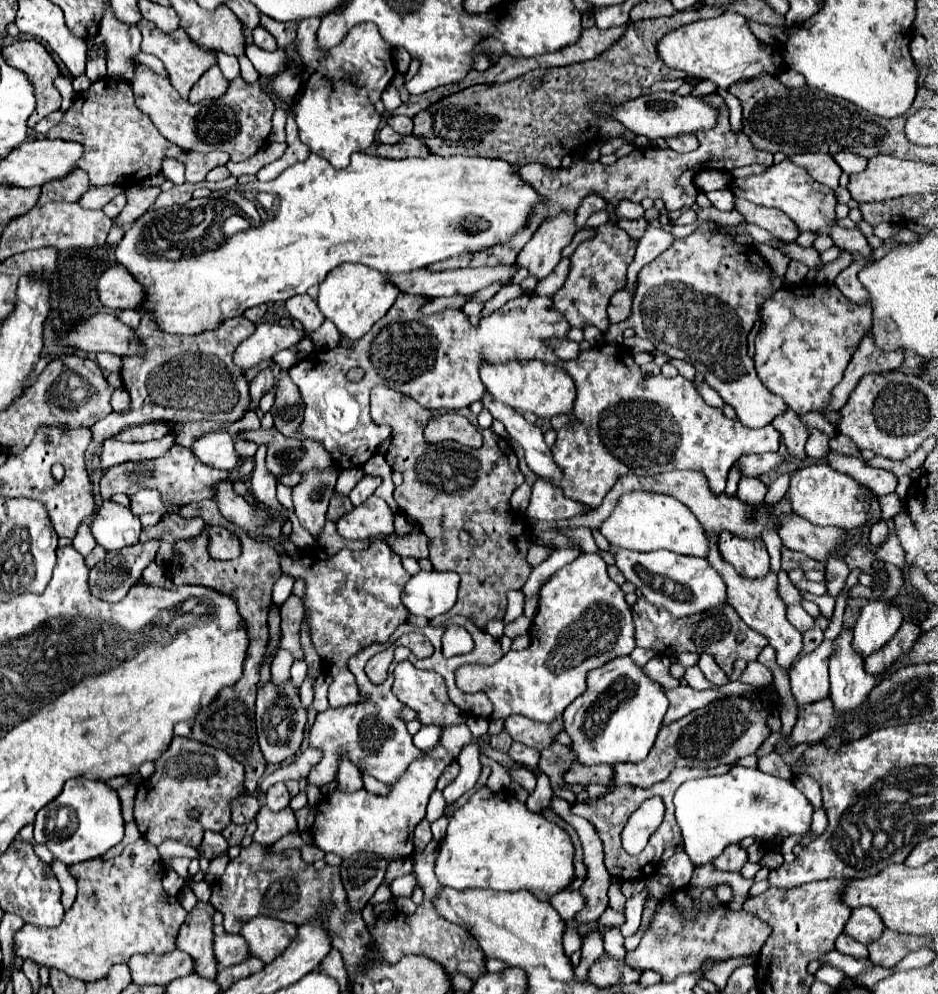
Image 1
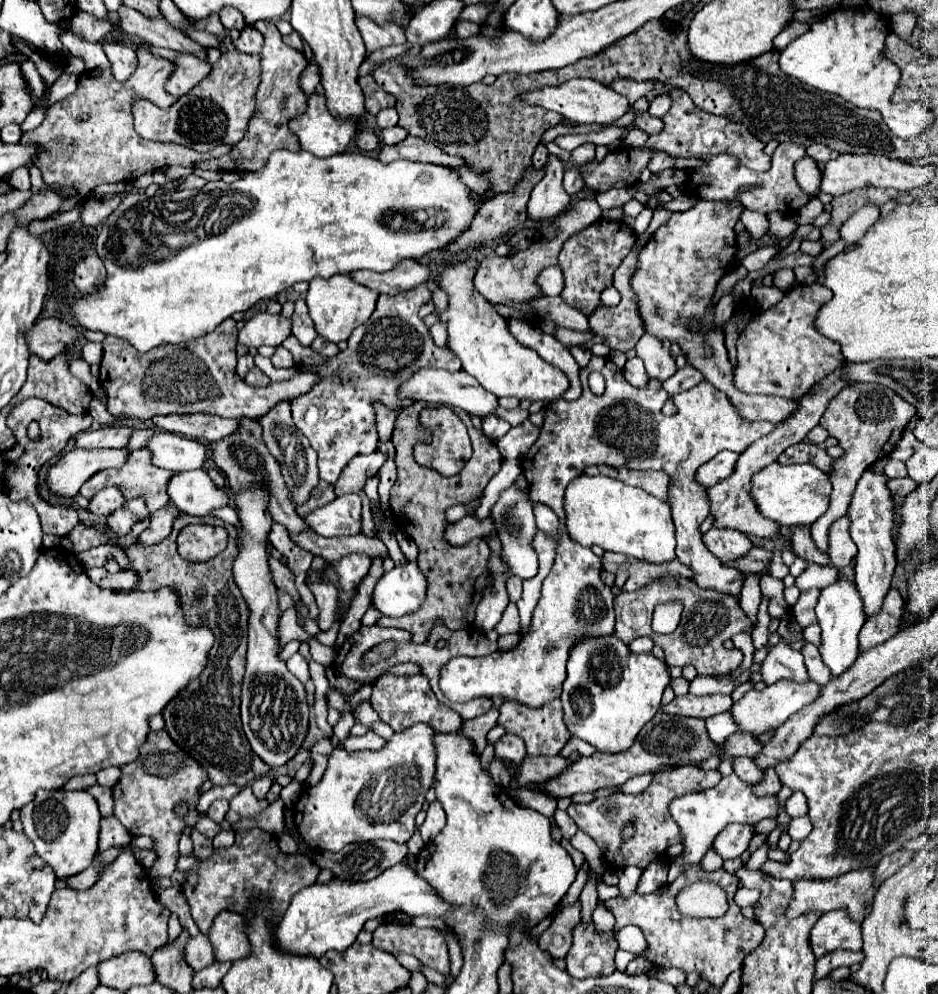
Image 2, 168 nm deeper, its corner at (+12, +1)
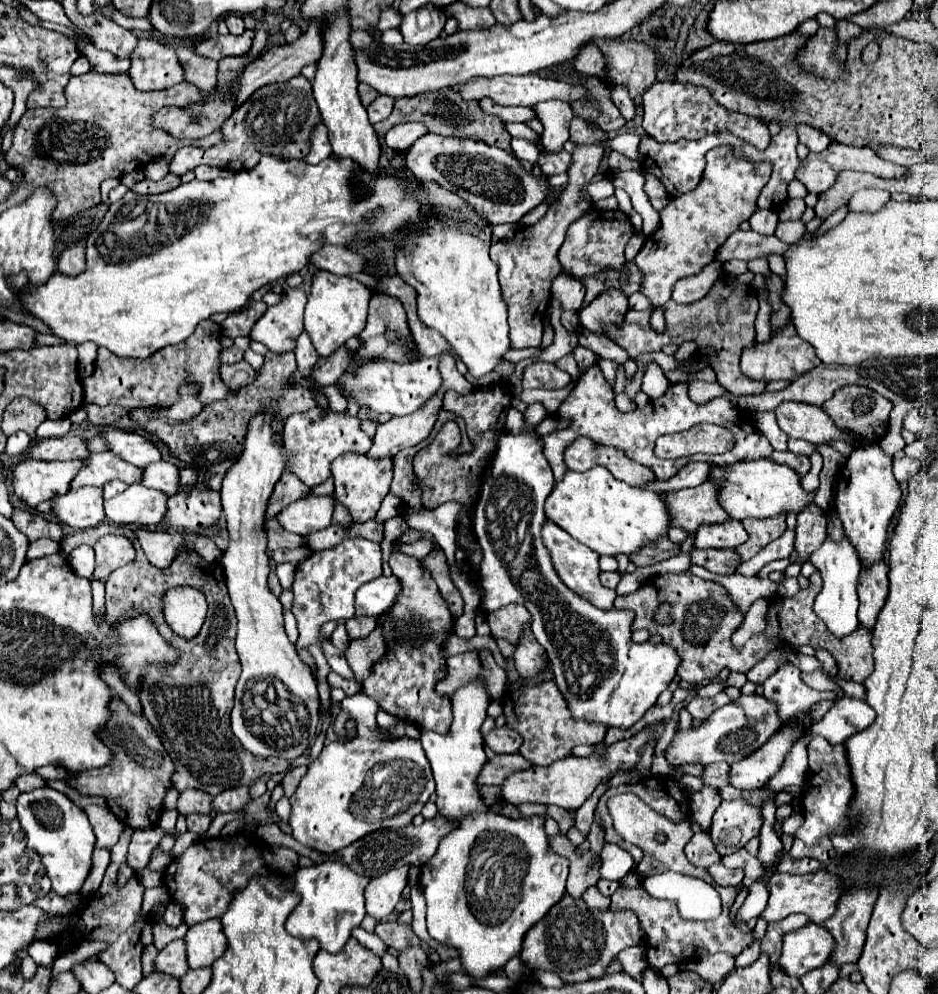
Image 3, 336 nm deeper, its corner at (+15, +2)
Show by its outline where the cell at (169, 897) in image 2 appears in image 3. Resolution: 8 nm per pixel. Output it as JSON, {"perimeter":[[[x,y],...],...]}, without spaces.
{"perimeter":[[[163,920],[156,921],[153,926],[153,945],[155,947],[163,947],[165,943],[171,943],[175,939],[181,939],[185,933],[187,933],[187,925],[179,925],[177,929],[171,929]]]}

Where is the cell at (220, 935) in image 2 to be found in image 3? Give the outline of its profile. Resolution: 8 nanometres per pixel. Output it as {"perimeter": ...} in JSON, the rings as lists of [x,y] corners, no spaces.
{"perimeter":[[[209,919],[201,925],[189,927],[183,941],[187,949],[189,969],[199,969],[199,967],[211,967],[213,961],[225,953],[227,937],[223,933],[221,921]]]}

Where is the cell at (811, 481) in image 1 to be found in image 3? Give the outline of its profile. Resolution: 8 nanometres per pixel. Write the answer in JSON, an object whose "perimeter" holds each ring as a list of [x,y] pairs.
{"perimeter":[[[771,459],[759,461],[741,461],[731,465],[713,465],[709,481],[717,485],[717,497],[725,513],[733,519],[747,519],[747,517],[773,517],[779,513],[795,511],[799,513],[807,503],[813,501],[813,493],[805,493],[801,489],[801,477],[787,465],[773,463]]]}

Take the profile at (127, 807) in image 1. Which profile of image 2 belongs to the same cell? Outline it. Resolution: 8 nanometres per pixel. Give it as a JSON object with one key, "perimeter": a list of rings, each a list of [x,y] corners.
{"perimeter":[[[100,784],[90,786],[90,788],[86,788],[86,790],[96,798],[98,806],[100,806],[100,814],[102,814],[102,816],[112,816],[112,808],[114,808],[112,790],[110,790],[110,788],[104,788],[104,786],[100,786]]]}

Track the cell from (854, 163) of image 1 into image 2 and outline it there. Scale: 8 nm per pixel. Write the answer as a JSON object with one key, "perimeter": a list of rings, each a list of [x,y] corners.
{"perimeter":[[[812,144],[812,146],[806,150],[806,154],[812,156],[818,164],[826,164],[828,160],[834,160],[834,158],[838,156],[838,152],[830,150],[830,148],[824,146],[824,144]]]}

